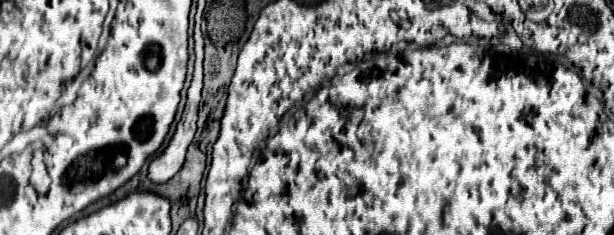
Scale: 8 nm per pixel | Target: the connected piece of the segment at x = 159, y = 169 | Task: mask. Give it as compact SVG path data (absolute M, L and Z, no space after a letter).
M197 56L195 60L195 74L193 82L187 90L187 104L181 116L181 122L177 124L177 130L169 142L169 146L159 154L151 166L149 166L149 180L151 182L167 182L171 176L175 176L183 162L185 162L185 152L193 140L195 134L195 122L197 122L197 110L201 102L201 86L203 86L203 56Z

